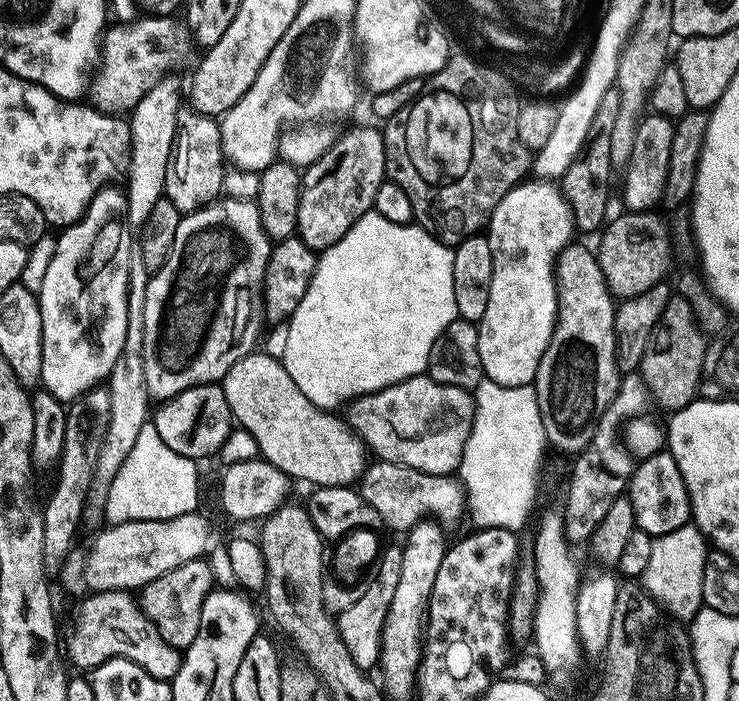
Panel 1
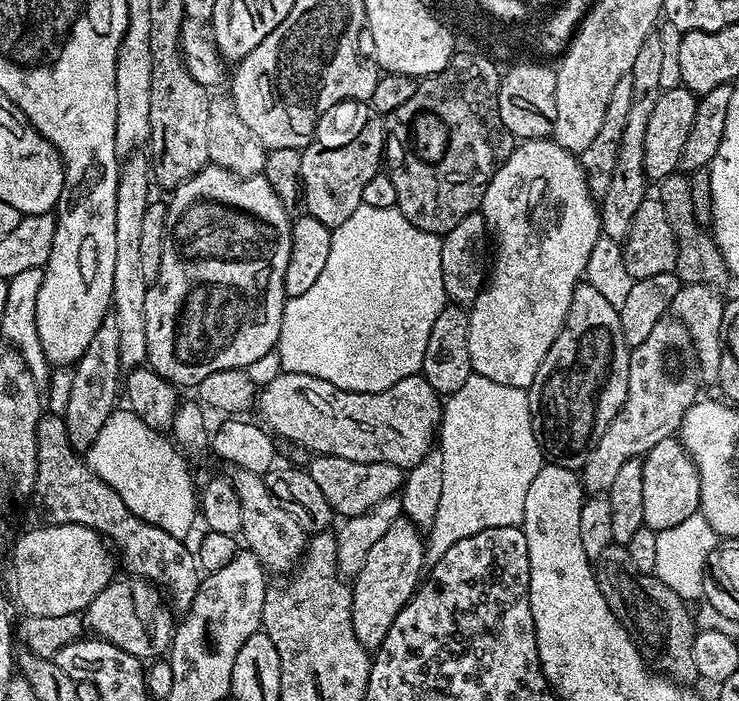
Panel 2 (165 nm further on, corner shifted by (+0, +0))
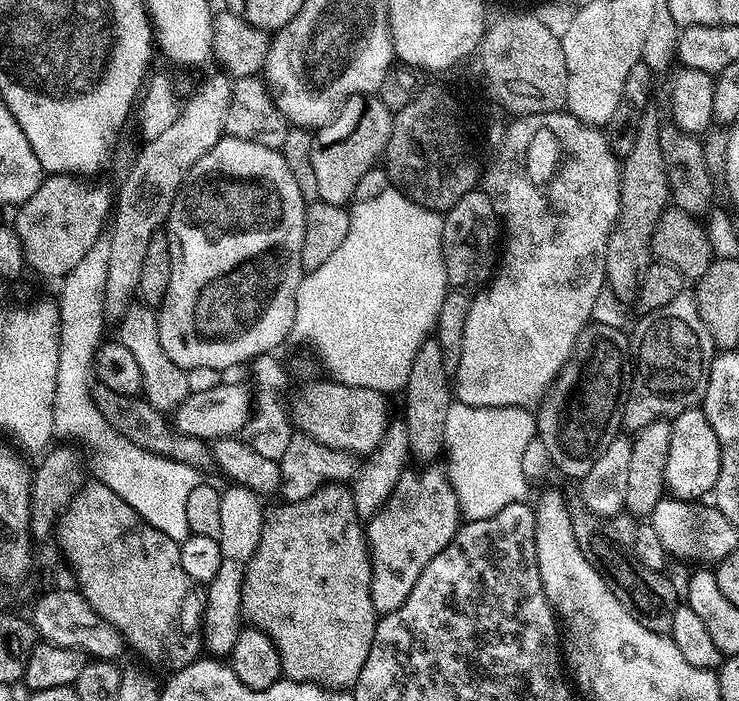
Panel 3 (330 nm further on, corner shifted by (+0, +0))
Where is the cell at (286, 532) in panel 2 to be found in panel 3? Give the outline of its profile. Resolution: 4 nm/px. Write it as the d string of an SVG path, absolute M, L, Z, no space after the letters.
M97 383L92 390L92 401L98 406L102 418L110 422L113 430L125 436L130 442L134 442L134 446L158 454L162 458L182 462L197 470L213 467L214 459L209 441L179 432L175 423L165 413L160 412L144 398L118 394L104 384Z

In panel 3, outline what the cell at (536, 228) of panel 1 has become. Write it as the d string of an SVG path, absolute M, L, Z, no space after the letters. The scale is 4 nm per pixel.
M567 111L547 112L534 116L521 116L511 121L508 133L504 136L504 145L500 148L500 157L492 168L492 173L482 180L483 191L487 192L494 210L500 215L502 225L502 255L490 283L471 297L470 314L466 317L465 336L462 338L461 361L454 373L454 396L457 401L474 407L516 407L531 409L544 399L544 393L552 385L562 366L574 350L578 334L593 319L596 299L600 291L606 288L606 250L610 242L612 228L616 225L620 209L620 170L621 161L610 150L607 135L599 127L583 124L577 116Z

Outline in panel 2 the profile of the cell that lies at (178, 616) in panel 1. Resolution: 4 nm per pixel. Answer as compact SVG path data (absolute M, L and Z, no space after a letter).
M127 578L128 580L113 579L112 583L106 586L106 590L102 590L95 598L94 602L90 602L90 606L85 608L82 613L82 620L85 625L88 624L93 628L95 635L101 640L108 640L111 644L117 644L120 648L131 649L132 644L141 644L142 647L148 648L152 644L152 628L157 628L160 632L171 633L174 628L174 620L172 624L173 613L160 612L157 616L152 616L152 611L159 602L161 593L154 590L153 585L139 578Z

